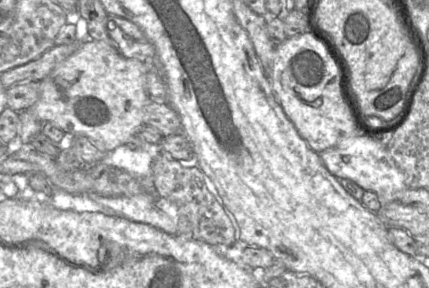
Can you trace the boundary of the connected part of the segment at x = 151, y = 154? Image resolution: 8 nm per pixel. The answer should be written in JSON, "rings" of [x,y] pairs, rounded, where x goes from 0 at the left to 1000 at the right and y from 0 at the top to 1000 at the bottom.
{"rings":[[[336,490],[322,521],[305,521],[296,500],[284,500],[261,524],[247,528],[231,563],[238,573],[289,590],[317,618],[340,618],[354,608],[354,563],[378,528],[373,500]]]}

